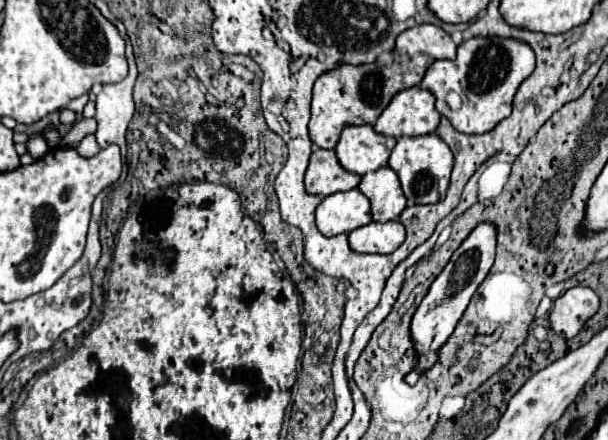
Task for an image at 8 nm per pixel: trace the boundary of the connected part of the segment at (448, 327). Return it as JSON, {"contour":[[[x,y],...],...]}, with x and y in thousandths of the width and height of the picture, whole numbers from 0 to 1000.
{"contour":[[[788,507],[771,530],[771,539],[755,557],[755,566],[742,580],[735,607],[709,643],[706,666],[686,698],[686,711],[679,716],[679,730],[676,730],[676,761],[679,761],[683,793],[686,793],[686,830],[666,857],[666,866],[673,875],[683,875],[689,852],[719,820],[722,789],[742,766],[742,757],[745,757],[748,739],[755,734],[762,707],[768,702],[778,666],[785,661],[785,652],[794,643],[804,611],[811,607],[814,557],[817,557],[817,516],[808,507]]]}

